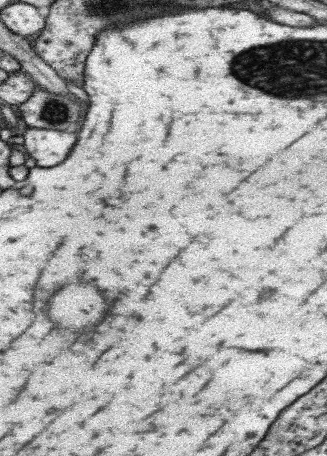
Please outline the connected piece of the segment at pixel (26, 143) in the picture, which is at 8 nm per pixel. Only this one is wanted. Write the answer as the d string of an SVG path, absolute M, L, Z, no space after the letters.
M24 126L18 132L23 137L22 148L34 159L36 167L59 165L75 143L75 133L55 129L35 129Z

